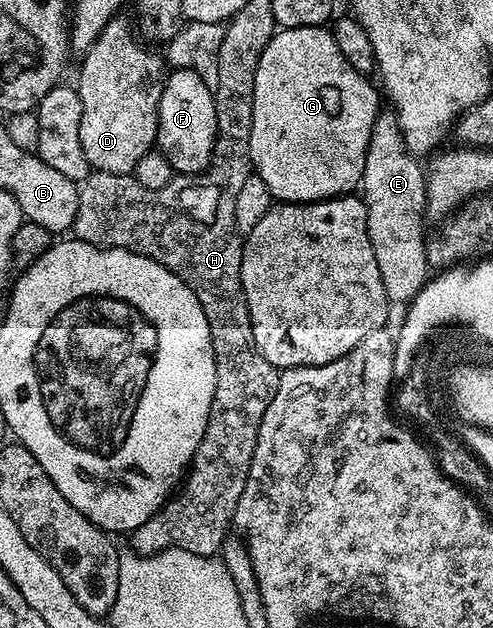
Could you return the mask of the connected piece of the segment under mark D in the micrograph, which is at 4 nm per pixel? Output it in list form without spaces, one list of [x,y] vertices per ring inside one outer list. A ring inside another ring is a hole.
[[[115,16],[102,29],[96,41],[81,55],[82,67],[78,70],[78,82],[76,81],[82,109],[80,112],[80,148],[84,148],[84,156],[94,170],[133,175],[140,156],[144,156],[144,152],[155,149],[158,140],[160,94],[168,73],[168,66],[163,55],[158,54],[145,50],[134,39],[129,24],[122,19],[122,16]]]

